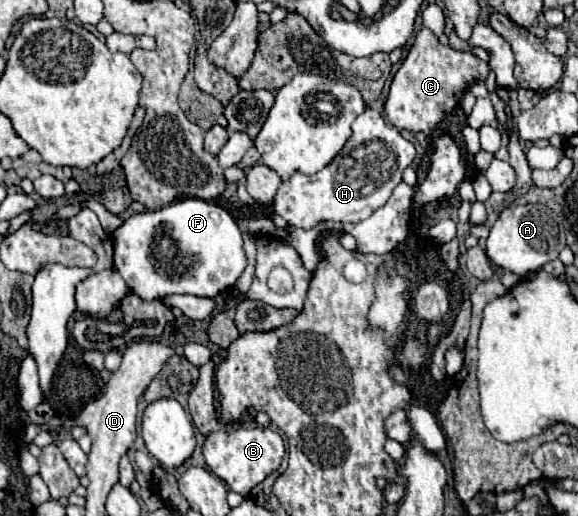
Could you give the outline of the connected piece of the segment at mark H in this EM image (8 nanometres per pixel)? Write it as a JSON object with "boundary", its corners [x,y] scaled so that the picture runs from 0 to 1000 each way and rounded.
{"boundary":[[[635,209],[618,225],[607,248],[611,264],[559,329],[538,341],[510,333],[503,345],[486,353],[472,388],[472,407],[497,434],[535,446],[555,426],[625,430],[673,388],[683,360],[694,353],[697,329],[718,310],[718,283],[645,209]]]}

